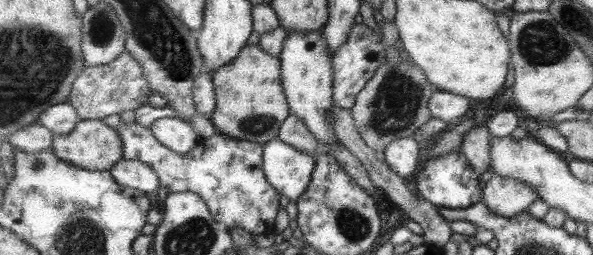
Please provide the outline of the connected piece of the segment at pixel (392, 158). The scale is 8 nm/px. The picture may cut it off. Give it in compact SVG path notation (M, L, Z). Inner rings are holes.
M404 137L398 141L392 141L388 145L385 159L388 165L400 177L408 177L415 175L416 171L420 171L421 148L418 141L411 137Z

